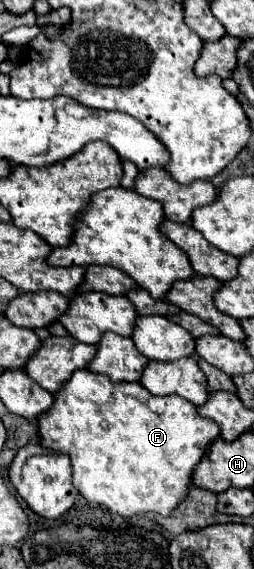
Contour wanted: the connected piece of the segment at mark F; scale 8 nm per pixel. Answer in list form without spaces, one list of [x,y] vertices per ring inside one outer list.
[[[77,370],[71,376],[55,394],[53,408],[41,414],[37,424],[41,428],[41,444],[71,458],[73,486],[81,496],[125,518],[141,512],[169,516],[185,502],[193,482],[193,468],[205,456],[207,446],[221,434],[217,424],[199,416],[197,406],[177,394],[155,396],[137,382],[113,382],[109,376],[89,370]]]

